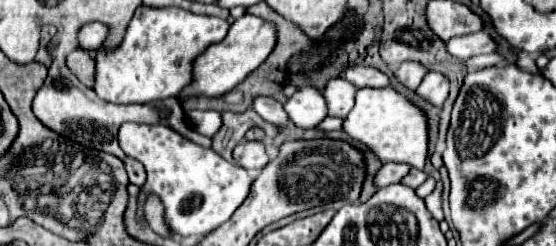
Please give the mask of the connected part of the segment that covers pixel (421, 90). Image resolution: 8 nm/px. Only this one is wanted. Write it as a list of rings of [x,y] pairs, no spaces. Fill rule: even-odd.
[[[427,73],[425,79],[421,81],[421,85],[415,91],[421,99],[425,99],[427,103],[441,107],[449,95],[449,81],[447,77],[441,77],[441,73]]]

